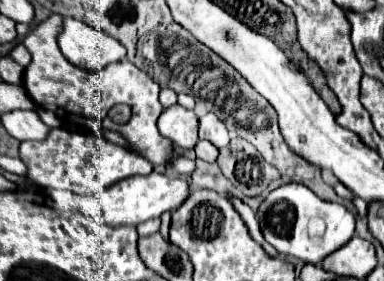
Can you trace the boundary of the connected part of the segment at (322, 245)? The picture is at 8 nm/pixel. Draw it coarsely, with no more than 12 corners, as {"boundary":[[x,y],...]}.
{"boundary":[[300,183],[264,199],[258,219],[280,255],[312,265],[346,245],[356,217]]}

